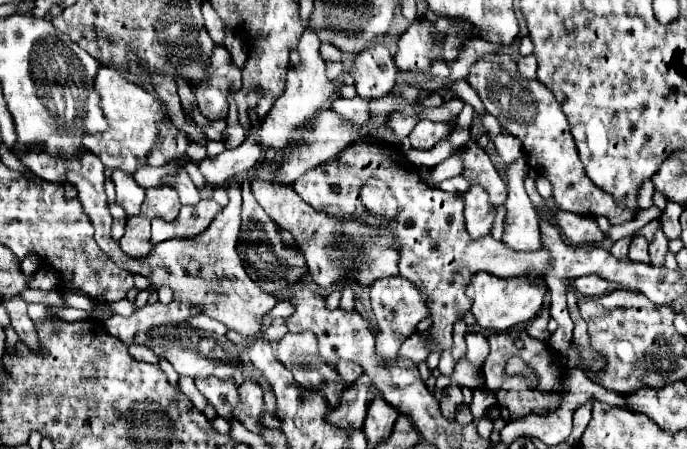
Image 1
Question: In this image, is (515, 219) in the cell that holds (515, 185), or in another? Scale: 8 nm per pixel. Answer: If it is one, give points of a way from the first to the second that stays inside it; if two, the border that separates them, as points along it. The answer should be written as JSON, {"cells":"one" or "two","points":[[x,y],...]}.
{"cells":"one","points":[[520,199]]}

